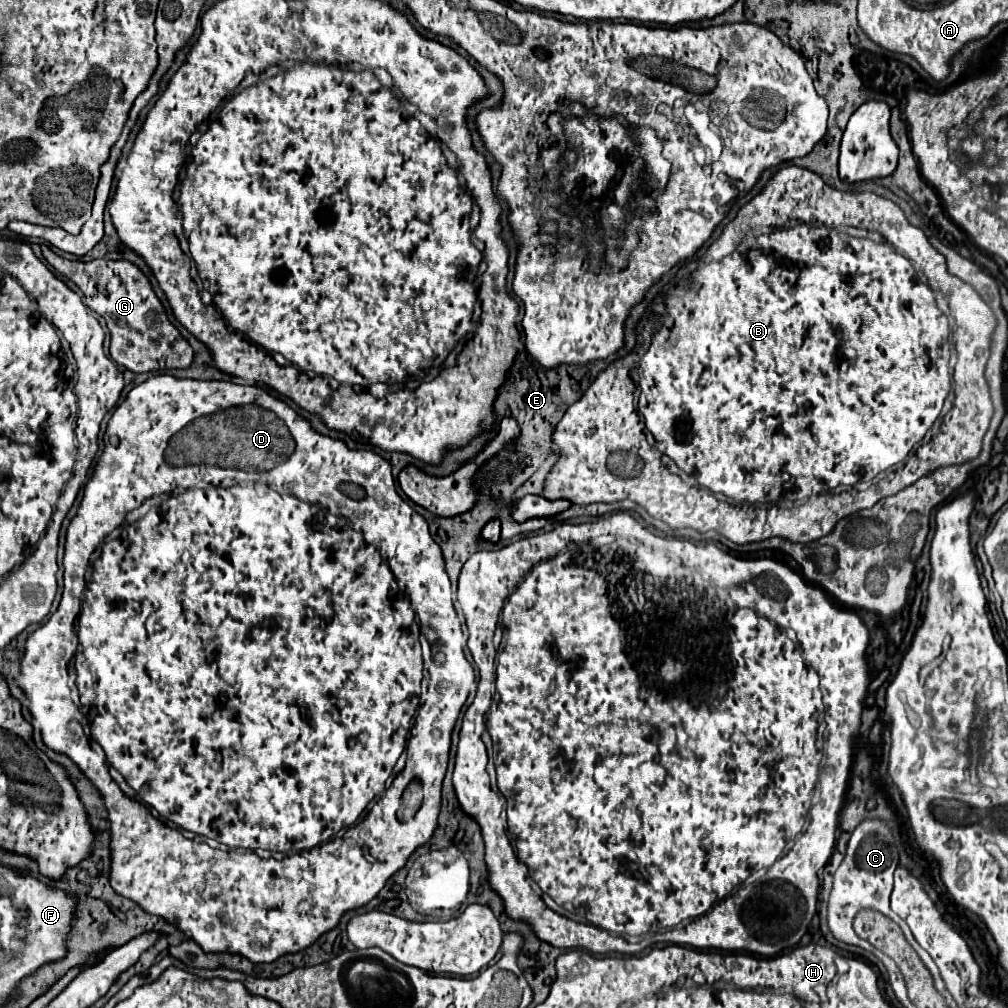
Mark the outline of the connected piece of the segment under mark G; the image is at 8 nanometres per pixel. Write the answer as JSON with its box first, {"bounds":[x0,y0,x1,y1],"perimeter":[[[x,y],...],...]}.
{"bounds":[42,246,194,372],"perimeter":[[[42,246],[42,256],[56,272],[70,278],[86,296],[86,306],[106,320],[110,330],[110,356],[130,372],[154,372],[168,368],[188,368],[194,352],[180,332],[170,324],[164,306],[156,298],[150,280],[128,260],[66,260]]]}

